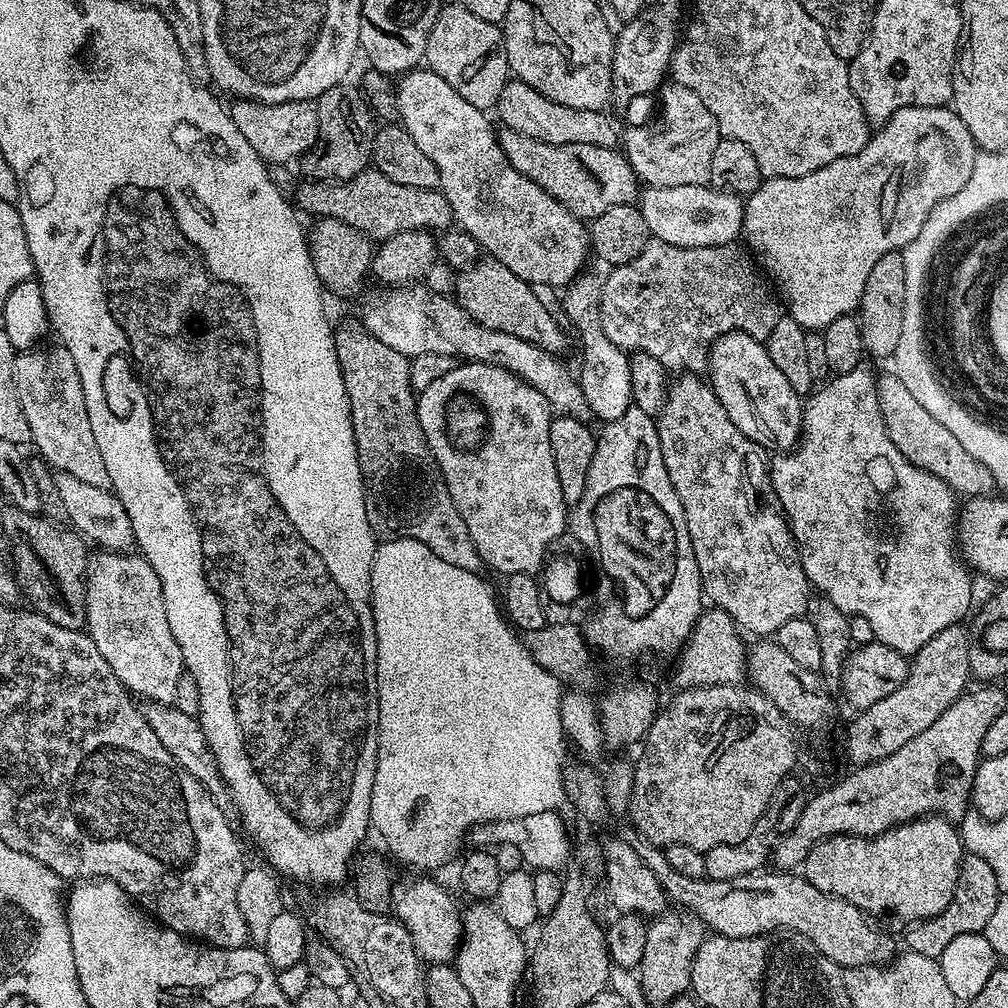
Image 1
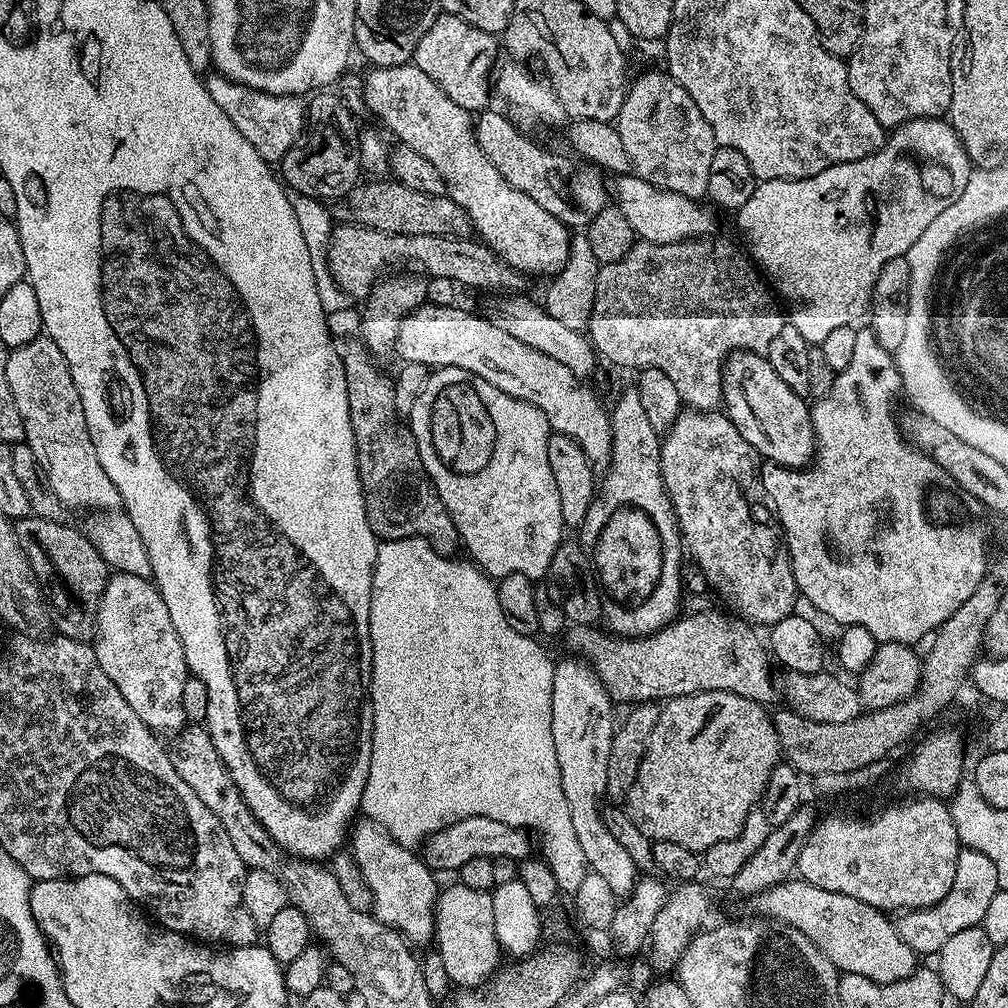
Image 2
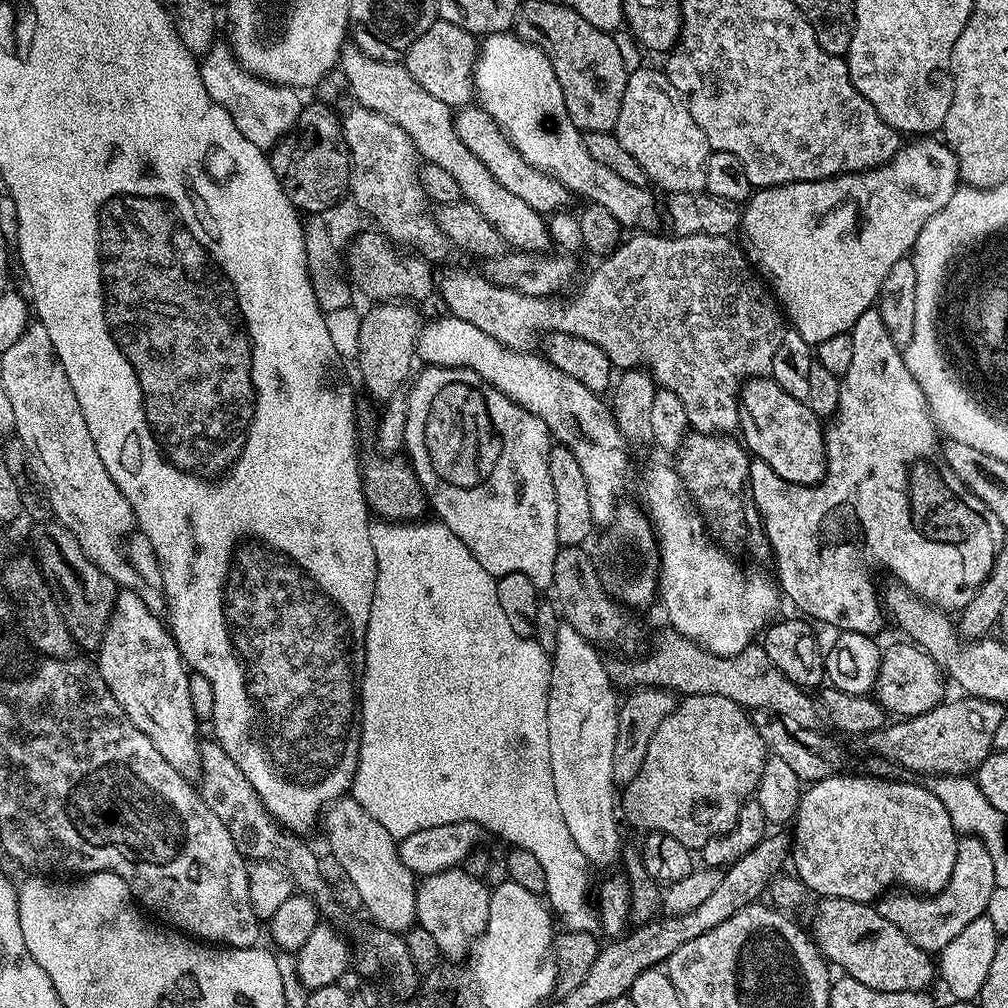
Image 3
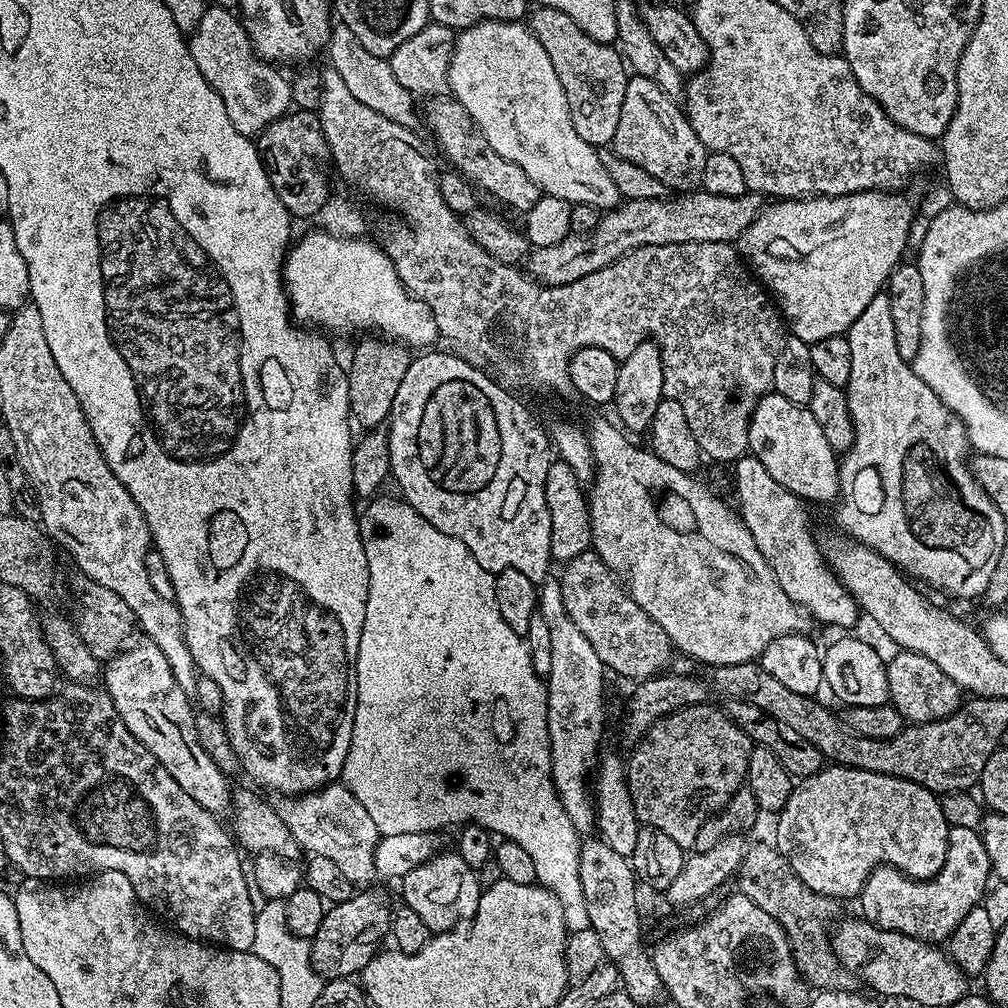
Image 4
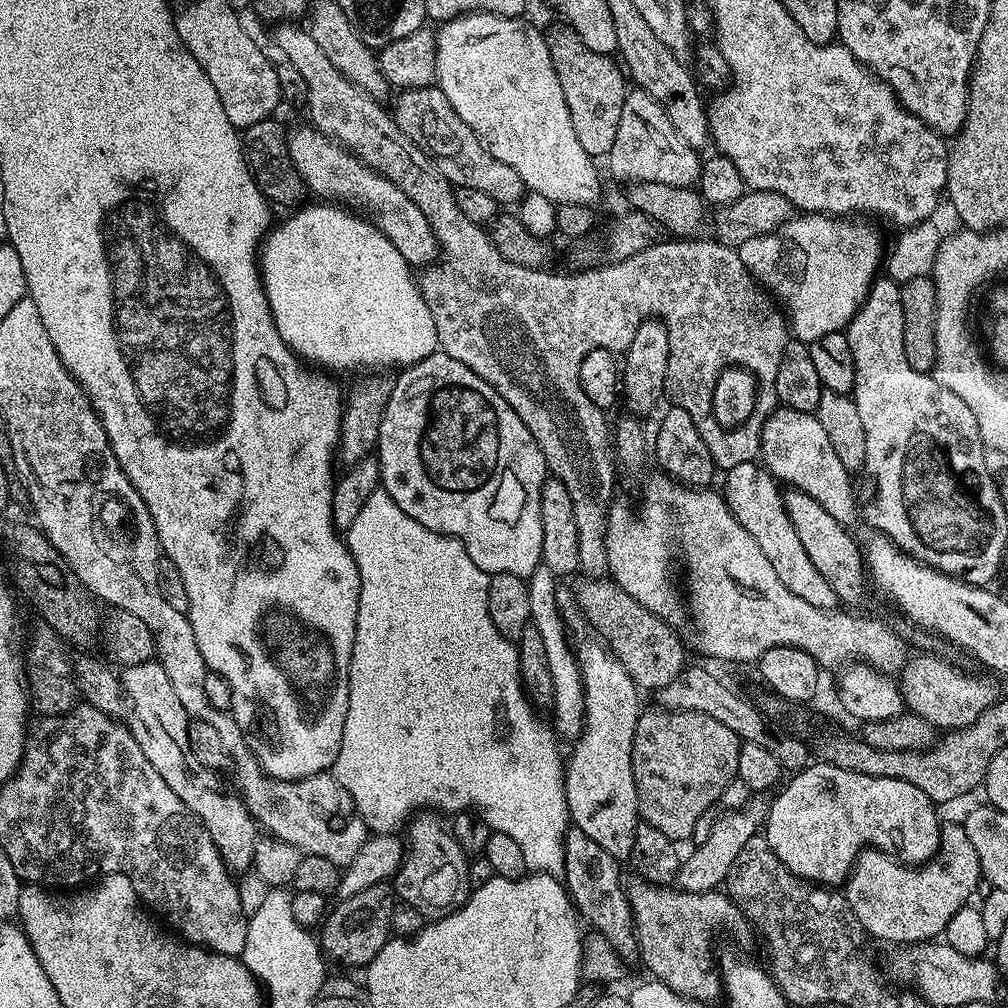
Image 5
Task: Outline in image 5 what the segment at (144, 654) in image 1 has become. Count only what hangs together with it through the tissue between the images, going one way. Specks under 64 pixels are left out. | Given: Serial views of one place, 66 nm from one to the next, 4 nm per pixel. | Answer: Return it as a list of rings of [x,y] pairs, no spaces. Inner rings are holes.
[[[155,659],[147,660],[141,664],[127,665],[122,672],[122,685],[130,705],[130,721],[132,720],[130,731],[138,742],[142,754],[146,754],[146,758],[150,758],[150,766],[154,766],[154,770],[158,770],[158,774],[162,774],[166,786],[170,786],[170,790],[174,790],[174,794],[178,794],[178,798],[182,798],[182,802],[186,802],[188,809],[204,823],[210,838],[214,838],[214,844],[218,846],[220,857],[224,859],[224,865],[236,874],[249,871],[252,868],[254,846],[258,839],[258,825],[248,812],[248,807],[245,806],[243,799],[236,794],[231,796],[224,789],[223,782],[192,753],[192,744],[188,741],[190,718],[186,714],[186,710],[182,710],[182,701],[176,697],[166,670],[162,670],[162,666]]]

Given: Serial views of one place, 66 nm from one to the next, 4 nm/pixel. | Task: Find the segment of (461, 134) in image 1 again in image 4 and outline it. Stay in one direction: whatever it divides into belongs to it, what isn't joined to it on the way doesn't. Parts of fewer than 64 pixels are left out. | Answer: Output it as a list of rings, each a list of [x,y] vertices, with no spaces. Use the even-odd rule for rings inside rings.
[[[339,22],[333,23],[332,34],[326,45],[327,52],[328,60],[332,63],[329,64],[331,71],[336,72],[338,78],[342,78],[342,82],[346,82],[350,94],[354,94],[354,98],[358,98],[358,102],[370,106],[370,110],[382,114],[382,118],[390,118],[390,122],[398,122],[404,128],[413,127],[412,103],[414,103],[414,97],[412,92],[406,90],[406,86],[402,86],[402,82],[398,82],[398,78],[394,78],[387,59],[370,54],[370,50],[366,50],[366,46],[362,46],[362,42],[358,42],[358,38],[354,38],[350,26]]]

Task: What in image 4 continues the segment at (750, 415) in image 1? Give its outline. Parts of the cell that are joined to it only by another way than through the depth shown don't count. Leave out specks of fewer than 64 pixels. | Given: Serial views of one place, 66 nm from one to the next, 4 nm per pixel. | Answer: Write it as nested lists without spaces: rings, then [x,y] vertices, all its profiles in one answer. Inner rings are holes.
[[[776,391],[767,392],[756,403],[748,427],[748,452],[766,466],[766,471],[778,486],[786,486],[788,492],[805,502],[817,500],[824,504],[840,496],[840,460],[838,453],[826,442],[822,426],[803,404],[790,402]]]

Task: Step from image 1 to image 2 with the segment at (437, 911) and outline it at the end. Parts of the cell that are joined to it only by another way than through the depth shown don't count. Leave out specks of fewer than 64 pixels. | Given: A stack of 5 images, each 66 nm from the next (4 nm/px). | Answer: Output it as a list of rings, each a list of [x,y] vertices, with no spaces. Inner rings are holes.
[[[360,818],[350,829],[350,855],[372,895],[371,913],[386,926],[395,928],[413,945],[432,944],[436,935],[437,877],[413,849],[403,848],[378,822]]]

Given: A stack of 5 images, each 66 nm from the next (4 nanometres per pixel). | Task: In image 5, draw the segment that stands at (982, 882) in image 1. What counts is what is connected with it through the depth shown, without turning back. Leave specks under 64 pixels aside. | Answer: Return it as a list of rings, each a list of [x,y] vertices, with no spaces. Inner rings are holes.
[[[945,823],[940,830],[940,845],[936,855],[926,864],[913,866],[905,864],[884,852],[865,850],[856,859],[852,873],[848,876],[842,891],[848,899],[850,910],[854,910],[854,918],[858,918],[865,933],[873,941],[889,940],[892,946],[907,946],[932,942],[946,930],[950,918],[958,914],[969,903],[968,900],[976,892],[976,887],[982,884],[980,863],[974,846],[970,843],[970,834],[966,834],[963,823]]]

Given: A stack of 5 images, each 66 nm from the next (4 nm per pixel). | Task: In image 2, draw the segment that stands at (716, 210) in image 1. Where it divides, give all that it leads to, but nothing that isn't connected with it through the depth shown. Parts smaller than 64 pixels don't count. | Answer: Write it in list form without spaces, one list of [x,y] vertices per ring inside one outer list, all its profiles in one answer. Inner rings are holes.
[[[620,174],[615,177],[615,180],[615,207],[622,210],[622,214],[626,216],[626,222],[630,222],[630,226],[640,240],[649,240],[655,244],[669,244],[679,240],[708,238],[715,233],[712,231],[716,228],[715,214],[717,213],[707,203],[699,204],[698,201],[688,197],[691,195],[680,190],[654,186],[635,174]]]

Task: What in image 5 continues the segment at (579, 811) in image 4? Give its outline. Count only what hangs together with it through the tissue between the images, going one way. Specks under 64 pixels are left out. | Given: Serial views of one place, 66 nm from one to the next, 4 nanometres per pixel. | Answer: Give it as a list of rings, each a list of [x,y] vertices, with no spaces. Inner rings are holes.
[[[540,563],[532,576],[527,577],[528,593],[530,594],[530,621],[531,627],[542,634],[542,642],[546,642],[546,659],[550,661],[550,678],[554,682],[552,691],[551,723],[557,737],[571,736],[577,738],[584,730],[584,716],[586,714],[586,702],[584,701],[583,676],[580,673],[579,662],[576,653],[570,643],[570,635],[565,627],[562,614],[557,603],[556,587],[558,578],[550,566]]]

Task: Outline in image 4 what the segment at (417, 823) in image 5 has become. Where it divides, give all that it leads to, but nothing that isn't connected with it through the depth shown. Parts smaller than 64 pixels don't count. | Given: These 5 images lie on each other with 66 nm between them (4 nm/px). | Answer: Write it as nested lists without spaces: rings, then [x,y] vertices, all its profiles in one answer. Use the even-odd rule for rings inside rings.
[[[441,850],[426,862],[422,862],[422,866],[418,866],[418,870],[410,870],[410,874],[404,876],[402,887],[404,887],[403,903],[408,904],[410,910],[414,910],[414,914],[418,914],[418,918],[422,918],[422,922],[432,934],[448,932],[457,927],[461,921],[471,920],[472,914],[478,910],[482,891],[479,875],[470,866],[466,866],[466,862],[462,862],[459,852],[455,850],[449,850],[449,852]]]

